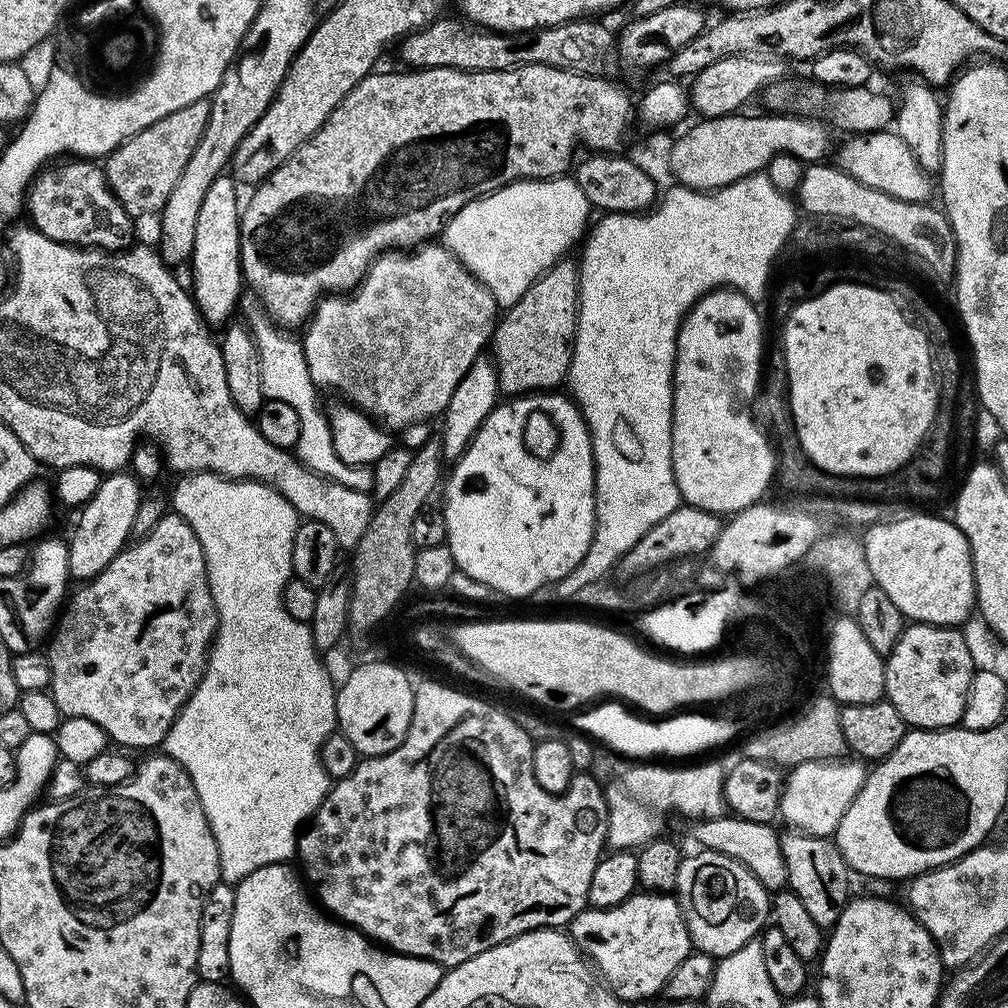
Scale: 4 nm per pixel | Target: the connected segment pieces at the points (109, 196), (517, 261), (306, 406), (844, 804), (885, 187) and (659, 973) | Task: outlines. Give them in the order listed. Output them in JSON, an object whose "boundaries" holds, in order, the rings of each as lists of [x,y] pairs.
{"boundaries":[[[[64,158],[49,163],[29,187],[26,212],[32,215],[31,227],[46,234],[46,238],[54,238],[54,242],[103,248],[105,252],[122,252],[134,244],[134,217],[112,193],[103,167],[88,158]]],[[[571,175],[556,176],[552,180],[516,180],[497,192],[480,196],[462,206],[462,210],[458,210],[458,214],[450,217],[445,224],[442,243],[464,263],[470,274],[487,286],[497,305],[511,306],[522,298],[522,294],[526,294],[526,290],[530,290],[532,283],[547,268],[567,253],[564,251],[575,242],[576,236],[585,235],[590,224],[588,212],[590,205],[586,194],[582,194]]],[[[250,292],[243,293],[237,302],[239,315],[248,324],[258,346],[258,363],[262,366],[262,390],[265,401],[277,400],[286,402],[286,406],[294,406],[298,410],[300,437],[294,449],[294,455],[300,463],[315,472],[330,474],[332,479],[342,482],[342,486],[350,486],[359,492],[372,492],[372,470],[368,466],[357,466],[342,462],[338,458],[332,437],[332,428],[328,424],[329,413],[320,409],[320,400],[316,383],[310,378],[310,370],[306,366],[303,343],[289,331],[280,329],[268,315],[264,304]]],[[[856,758],[815,760],[796,765],[787,773],[784,782],[784,792],[780,795],[779,819],[784,819],[789,829],[804,832],[808,836],[831,837],[838,822],[842,822],[842,814],[846,814],[858,790],[862,790],[865,775],[865,765]]],[[[895,130],[856,134],[835,153],[834,160],[841,172],[858,178],[866,186],[878,190],[882,194],[890,194],[896,200],[905,200],[911,204],[923,204],[934,196],[934,180],[929,173],[920,167],[914,158],[910,146],[902,142]]],[[[637,890],[618,906],[589,906],[573,918],[566,931],[622,1002],[648,1000],[655,992],[663,993],[674,970],[693,951],[679,899],[662,892]]]]}

